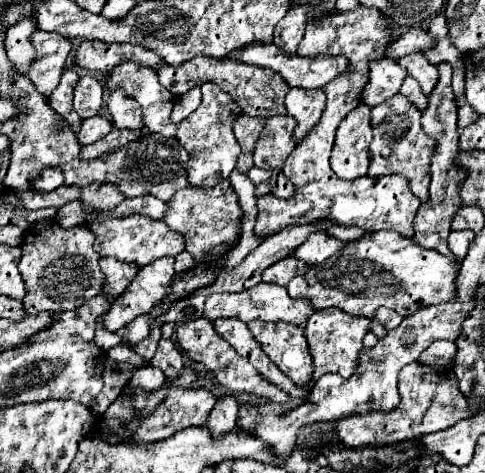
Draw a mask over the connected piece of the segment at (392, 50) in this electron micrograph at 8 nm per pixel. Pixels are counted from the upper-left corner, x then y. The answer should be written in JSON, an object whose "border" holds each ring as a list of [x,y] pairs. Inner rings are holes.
{"border":[[[409,29],[405,35],[401,35],[395,41],[389,41],[385,45],[385,57],[397,61],[399,57],[415,51],[425,51],[433,45],[433,39],[425,29]]]}

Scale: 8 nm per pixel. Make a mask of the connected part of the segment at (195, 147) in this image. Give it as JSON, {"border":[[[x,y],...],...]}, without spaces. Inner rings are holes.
{"border":[[[204,83],[200,88],[201,104],[187,119],[179,123],[177,139],[189,151],[189,165],[187,165],[189,183],[193,187],[213,187],[229,177],[241,151],[233,135],[233,121],[241,115],[241,109],[214,83]]]}

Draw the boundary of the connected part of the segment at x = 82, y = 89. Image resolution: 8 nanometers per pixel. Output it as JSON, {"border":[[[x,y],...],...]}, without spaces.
{"border":[[[81,77],[75,87],[73,109],[81,119],[89,119],[101,113],[103,107],[103,87],[93,77]]]}

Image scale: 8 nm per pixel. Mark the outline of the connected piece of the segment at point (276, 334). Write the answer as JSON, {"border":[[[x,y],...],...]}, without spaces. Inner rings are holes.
{"border":[[[249,321],[249,331],[261,345],[263,353],[287,375],[297,387],[309,389],[313,383],[313,359],[301,325],[287,325],[283,321]]]}

